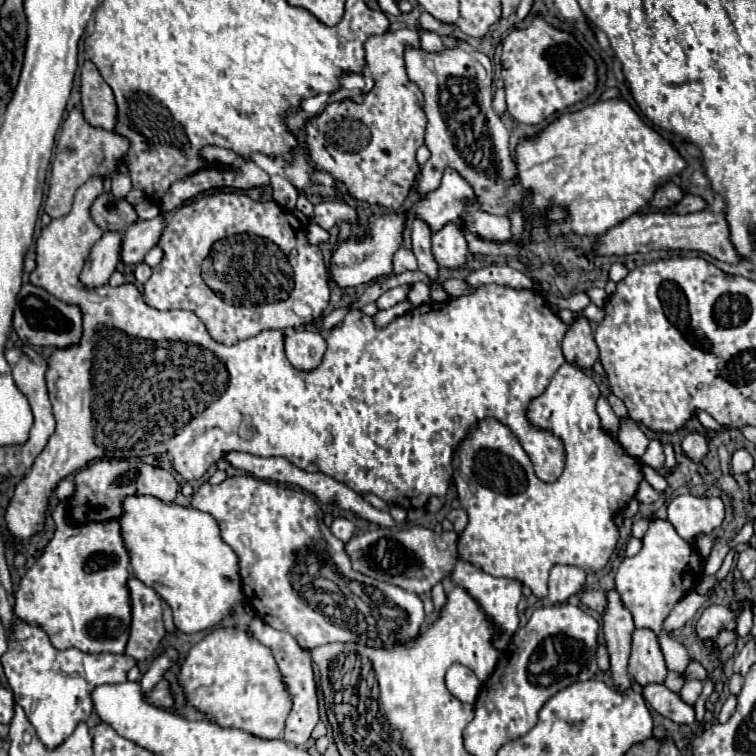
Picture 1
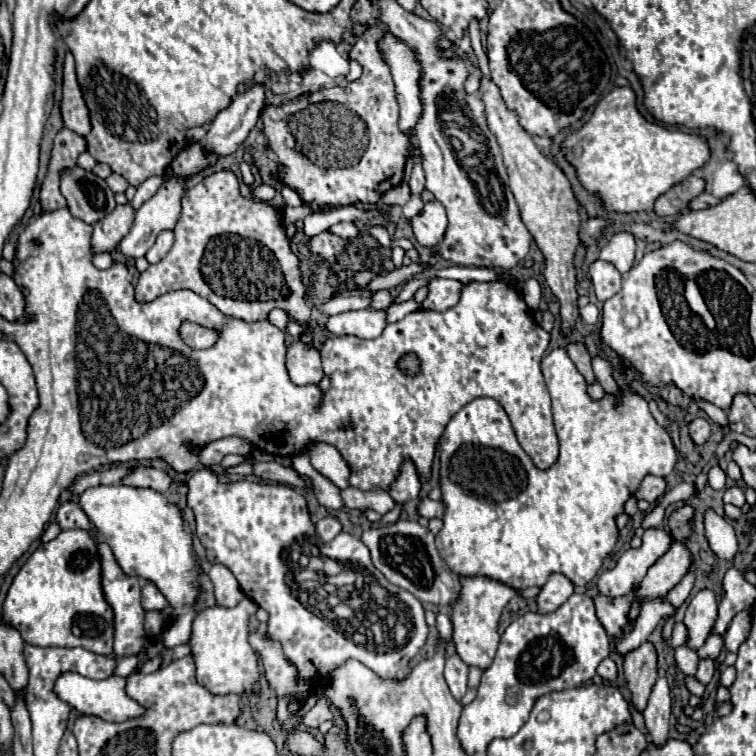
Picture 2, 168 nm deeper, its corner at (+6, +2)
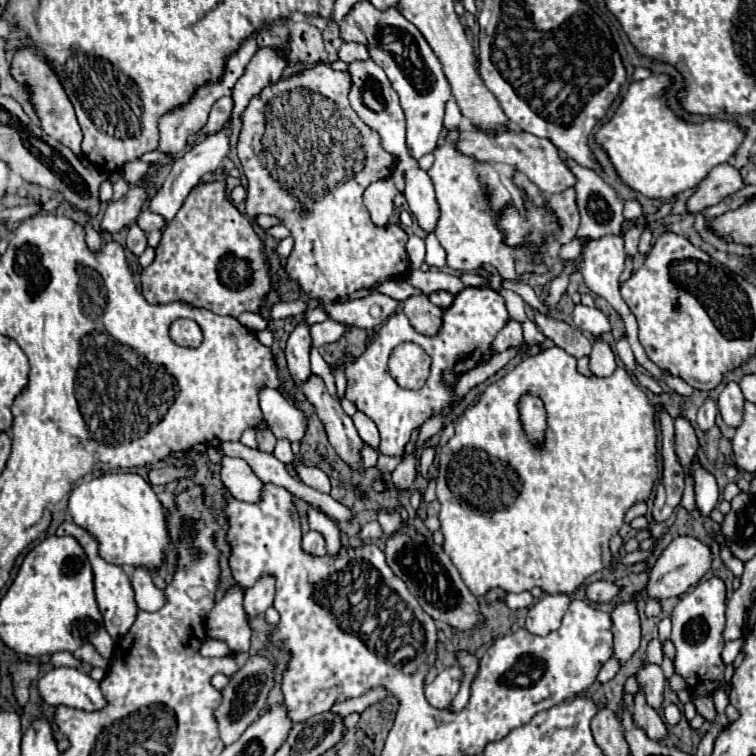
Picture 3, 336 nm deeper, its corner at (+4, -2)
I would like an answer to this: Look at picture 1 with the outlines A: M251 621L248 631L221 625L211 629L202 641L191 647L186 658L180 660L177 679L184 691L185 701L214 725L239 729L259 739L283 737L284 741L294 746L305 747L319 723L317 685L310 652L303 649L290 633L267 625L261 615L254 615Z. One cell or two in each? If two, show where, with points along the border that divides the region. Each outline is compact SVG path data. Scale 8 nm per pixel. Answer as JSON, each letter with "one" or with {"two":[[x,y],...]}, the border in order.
{"A":{"two":[[246,631],[271,651],[289,691],[290,710],[285,718],[282,736]]}}

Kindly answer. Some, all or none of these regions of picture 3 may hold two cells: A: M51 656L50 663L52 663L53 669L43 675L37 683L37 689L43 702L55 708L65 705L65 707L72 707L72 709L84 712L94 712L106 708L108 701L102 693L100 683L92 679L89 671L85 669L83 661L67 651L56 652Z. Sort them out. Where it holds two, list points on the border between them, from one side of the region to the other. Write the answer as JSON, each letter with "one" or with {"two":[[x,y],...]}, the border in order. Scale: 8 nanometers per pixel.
{"A":{"two":[[53,668],[57,666],[72,666],[84,669]]}}

